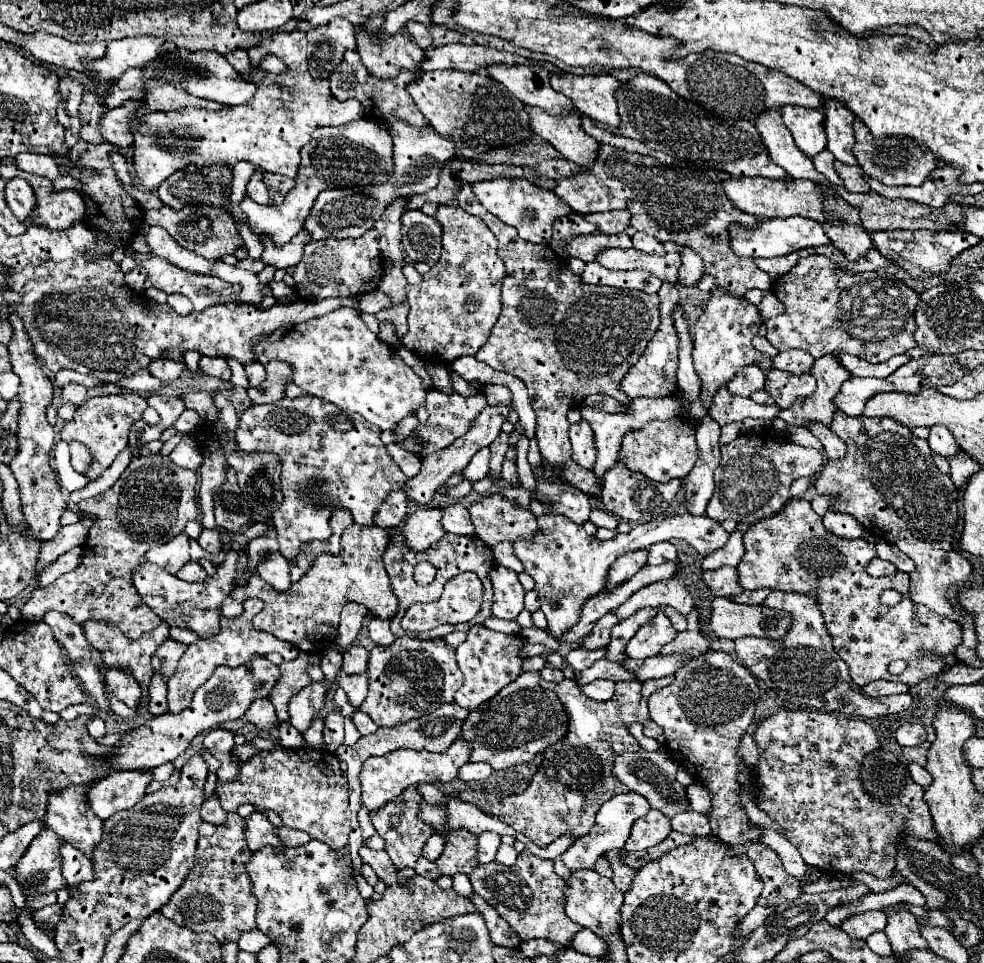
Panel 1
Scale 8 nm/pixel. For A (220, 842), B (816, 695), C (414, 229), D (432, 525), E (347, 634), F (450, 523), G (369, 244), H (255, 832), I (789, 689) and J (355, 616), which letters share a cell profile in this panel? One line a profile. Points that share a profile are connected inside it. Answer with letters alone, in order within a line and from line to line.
A
B I
C
D
E J
F
G
H

